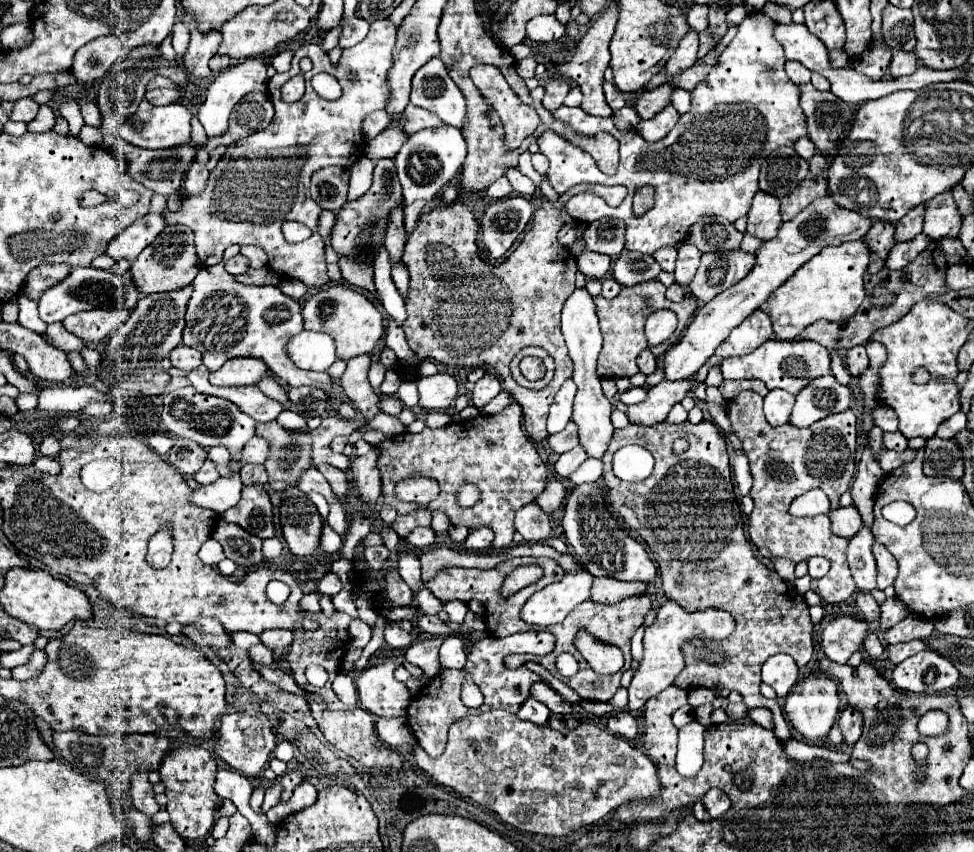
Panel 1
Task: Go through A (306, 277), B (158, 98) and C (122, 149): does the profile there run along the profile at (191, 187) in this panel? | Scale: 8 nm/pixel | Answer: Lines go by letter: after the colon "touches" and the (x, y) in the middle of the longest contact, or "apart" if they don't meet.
A: touches (203, 189)
B: apart
C: touches (184, 177)

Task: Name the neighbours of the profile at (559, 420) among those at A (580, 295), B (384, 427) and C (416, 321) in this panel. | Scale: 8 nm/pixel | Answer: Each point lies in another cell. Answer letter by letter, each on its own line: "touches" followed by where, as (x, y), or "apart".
A: touches (574, 397)
B: apart
C: touches (551, 405)

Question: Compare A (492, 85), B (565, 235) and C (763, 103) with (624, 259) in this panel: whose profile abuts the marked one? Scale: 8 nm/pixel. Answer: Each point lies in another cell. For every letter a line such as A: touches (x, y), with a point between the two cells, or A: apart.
A: apart
B: apart
C: touches (638, 251)

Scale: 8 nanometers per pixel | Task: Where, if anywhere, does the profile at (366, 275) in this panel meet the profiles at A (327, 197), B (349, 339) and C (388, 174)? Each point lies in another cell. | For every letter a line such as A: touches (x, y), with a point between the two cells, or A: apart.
A: apart
B: touches (349, 283)
C: touches (357, 259)

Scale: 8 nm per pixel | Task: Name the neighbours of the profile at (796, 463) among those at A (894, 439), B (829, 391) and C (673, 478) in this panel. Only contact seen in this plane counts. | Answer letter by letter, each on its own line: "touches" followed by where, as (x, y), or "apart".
A: apart
B: touches (818, 420)
C: touches (749, 539)

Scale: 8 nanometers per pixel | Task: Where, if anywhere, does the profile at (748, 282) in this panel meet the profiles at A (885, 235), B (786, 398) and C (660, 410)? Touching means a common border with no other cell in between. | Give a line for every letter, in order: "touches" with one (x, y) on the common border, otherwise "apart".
A: touches (869, 229)
B: apart
C: touches (679, 378)

